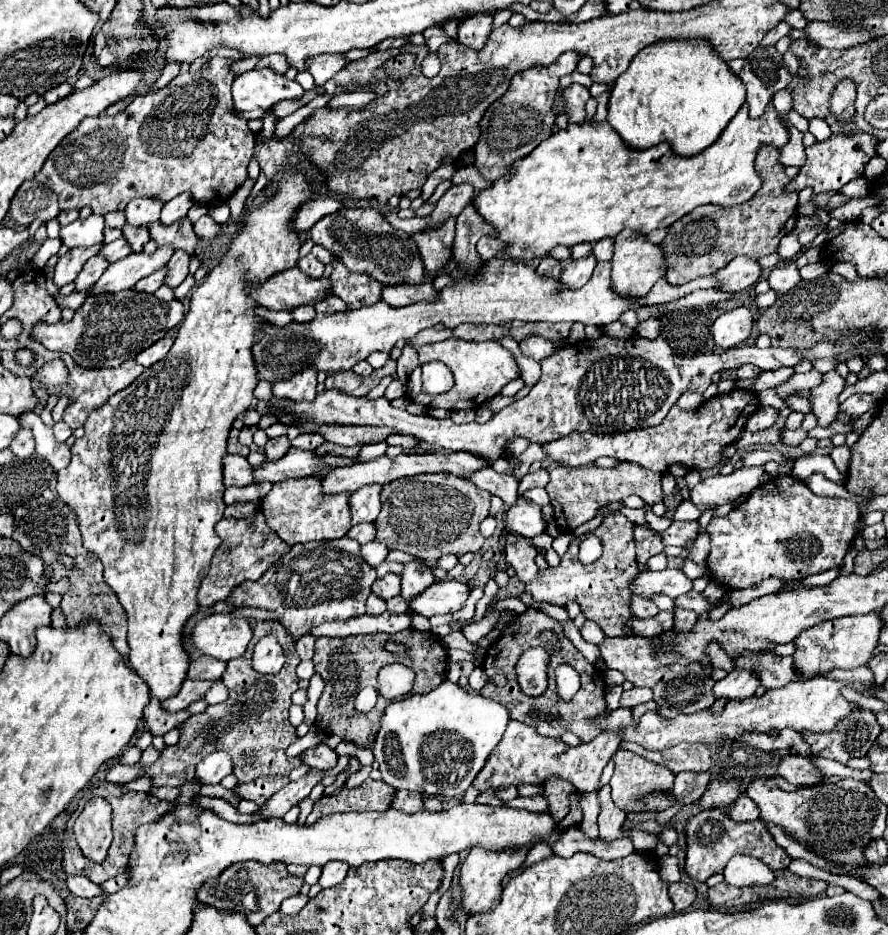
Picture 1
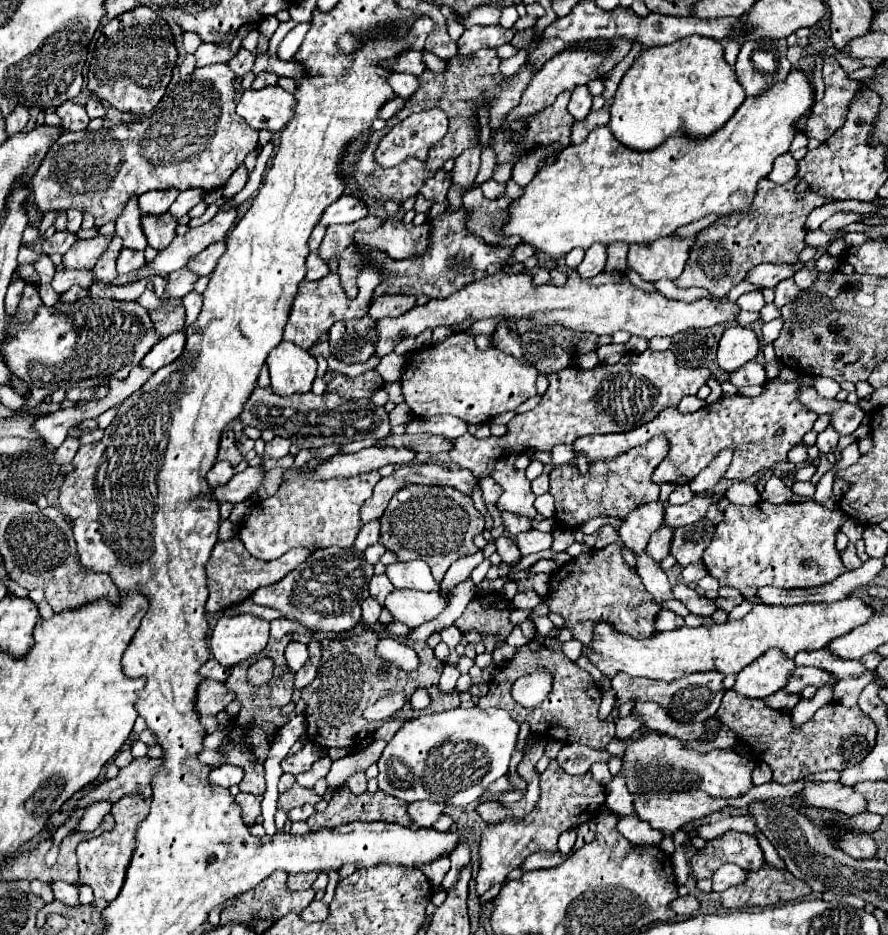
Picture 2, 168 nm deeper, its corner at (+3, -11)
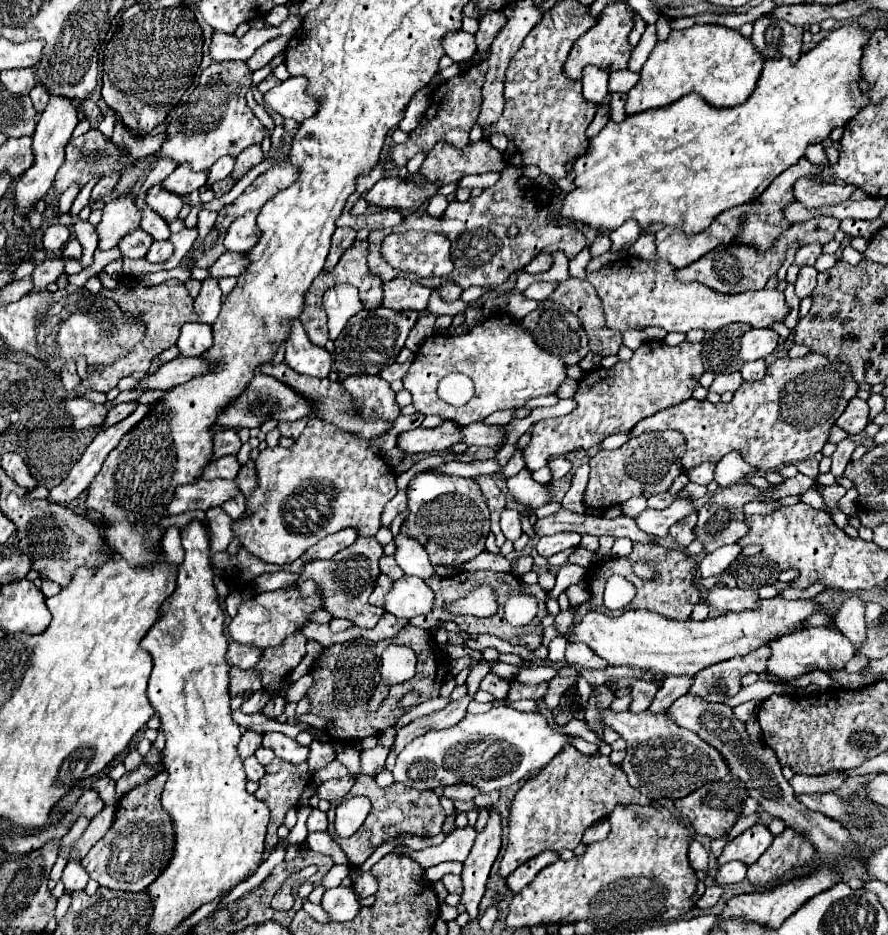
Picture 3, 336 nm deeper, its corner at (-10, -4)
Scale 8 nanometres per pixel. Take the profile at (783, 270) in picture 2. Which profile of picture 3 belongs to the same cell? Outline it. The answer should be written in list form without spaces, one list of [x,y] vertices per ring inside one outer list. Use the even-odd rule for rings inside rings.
[[[809,243],[805,247],[801,247],[797,251],[797,257],[795,257],[795,263],[797,265],[815,265],[817,257],[823,253],[823,245],[821,243]]]

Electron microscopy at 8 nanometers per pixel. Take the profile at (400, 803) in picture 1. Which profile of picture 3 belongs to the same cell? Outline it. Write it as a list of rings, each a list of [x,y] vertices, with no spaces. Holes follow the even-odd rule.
[[[455,783],[455,785],[451,785],[451,787],[445,787],[445,791],[443,791],[443,795],[449,797],[449,799],[453,799],[453,801],[455,801],[455,799],[471,801],[477,793],[479,793],[479,789],[473,787],[473,785],[469,785],[469,783]]]

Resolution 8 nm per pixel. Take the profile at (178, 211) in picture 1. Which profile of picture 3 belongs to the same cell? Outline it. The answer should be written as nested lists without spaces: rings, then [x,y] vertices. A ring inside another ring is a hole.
[[[225,155],[223,159],[219,159],[213,167],[211,167],[211,175],[209,175],[209,181],[207,181],[207,187],[211,185],[211,183],[215,183],[215,181],[221,181],[221,179],[225,179],[231,171],[233,171],[233,167],[235,167],[235,157],[229,157],[229,155]]]

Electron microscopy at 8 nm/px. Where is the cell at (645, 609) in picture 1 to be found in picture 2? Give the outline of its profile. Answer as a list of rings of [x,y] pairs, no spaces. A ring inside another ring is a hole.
[[[660,610],[654,618],[654,630],[674,630],[678,626],[682,626],[684,620],[680,616],[676,616],[674,612],[668,612],[668,610]]]

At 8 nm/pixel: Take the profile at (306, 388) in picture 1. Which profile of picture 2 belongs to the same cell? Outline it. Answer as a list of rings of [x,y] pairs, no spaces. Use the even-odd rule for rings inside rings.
[[[282,340],[266,358],[270,368],[270,388],[278,396],[306,394],[316,378],[316,358],[300,346]]]

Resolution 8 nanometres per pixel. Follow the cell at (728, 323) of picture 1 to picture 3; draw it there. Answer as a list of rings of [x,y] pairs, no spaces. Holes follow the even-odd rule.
[[[751,329],[741,339],[739,357],[743,361],[757,361],[775,351],[779,335],[773,329]]]

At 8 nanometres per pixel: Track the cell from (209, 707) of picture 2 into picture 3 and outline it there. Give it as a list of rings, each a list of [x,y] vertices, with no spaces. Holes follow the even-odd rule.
[[[239,667],[231,669],[231,685],[229,685],[231,697],[237,697],[239,693],[257,691],[257,689],[261,689],[261,675],[257,669],[247,669],[247,671]]]

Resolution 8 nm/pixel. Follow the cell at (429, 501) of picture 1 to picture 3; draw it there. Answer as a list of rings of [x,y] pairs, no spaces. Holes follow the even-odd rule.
[[[423,471],[411,479],[407,497],[411,513],[401,529],[419,539],[419,543],[427,549],[431,563],[461,565],[485,551],[485,539],[489,535],[489,509],[473,479]]]

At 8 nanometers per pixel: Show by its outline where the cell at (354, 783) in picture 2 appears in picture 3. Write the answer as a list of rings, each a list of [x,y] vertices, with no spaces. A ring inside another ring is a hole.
[[[373,747],[373,749],[363,749],[361,751],[361,773],[367,773],[369,777],[385,767],[385,759],[389,755],[389,747]]]

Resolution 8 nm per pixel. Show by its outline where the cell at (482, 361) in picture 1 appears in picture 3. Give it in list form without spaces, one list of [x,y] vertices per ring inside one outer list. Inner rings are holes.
[[[505,313],[487,317],[481,325],[473,327],[461,337],[431,335],[417,351],[413,365],[403,377],[403,383],[413,395],[413,407],[419,413],[471,425],[475,421],[483,421],[499,409],[523,407],[533,397],[555,393],[565,377],[567,365],[563,359],[539,349],[531,331]],[[453,371],[469,375],[475,383],[475,397],[463,407],[451,407],[437,397],[437,383]]]

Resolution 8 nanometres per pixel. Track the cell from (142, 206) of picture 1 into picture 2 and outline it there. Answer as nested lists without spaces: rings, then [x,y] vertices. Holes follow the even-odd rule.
[[[152,190],[146,192],[138,198],[138,206],[140,206],[140,214],[142,216],[162,216],[164,212],[168,212],[168,208],[172,206],[174,198],[178,196],[178,190]]]

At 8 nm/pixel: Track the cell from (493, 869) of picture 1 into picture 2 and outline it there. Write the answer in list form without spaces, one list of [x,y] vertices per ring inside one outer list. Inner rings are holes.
[[[556,760],[550,762],[550,766],[540,776],[540,802],[532,810],[530,816],[526,816],[522,822],[502,822],[488,826],[482,832],[480,842],[480,868],[476,876],[476,894],[482,896],[490,886],[500,884],[514,868],[518,868],[530,854],[534,852],[556,852],[558,836],[566,830],[572,830],[580,826],[582,822],[598,818],[602,804],[606,800],[606,790],[592,778],[590,772],[582,776],[570,776],[566,774]]]

